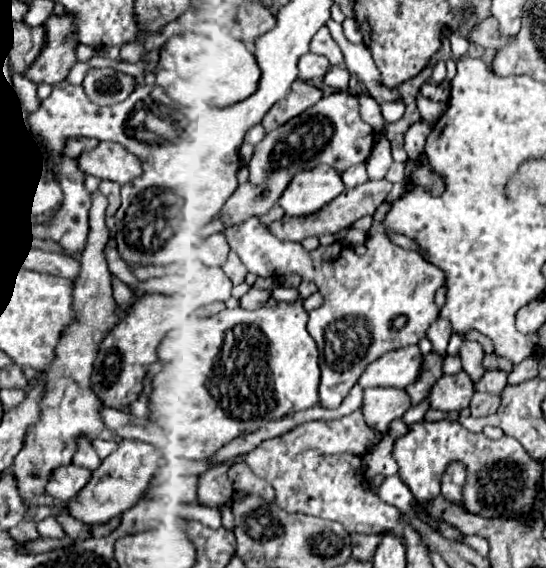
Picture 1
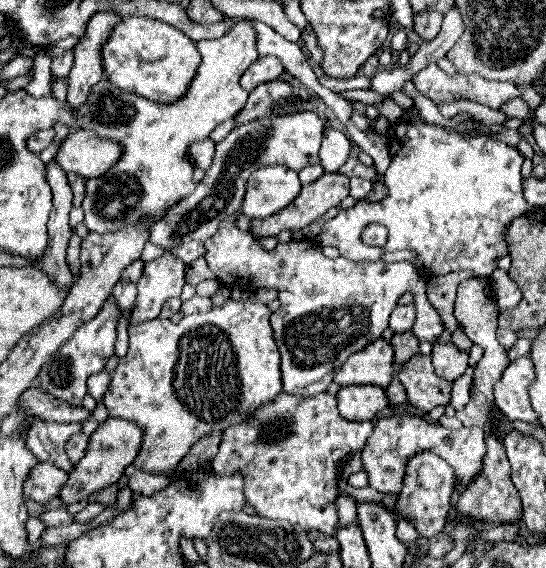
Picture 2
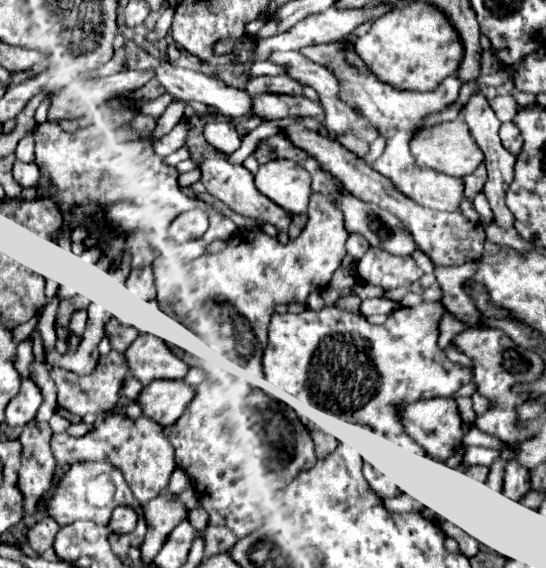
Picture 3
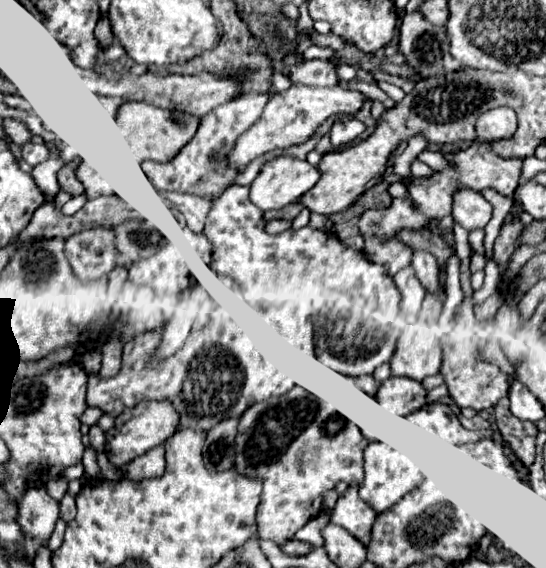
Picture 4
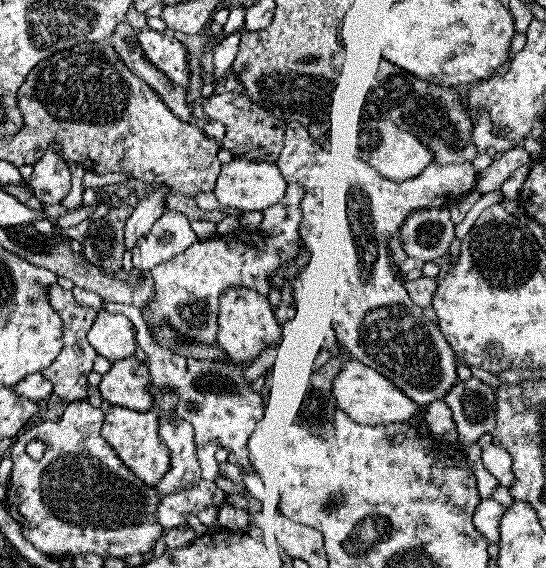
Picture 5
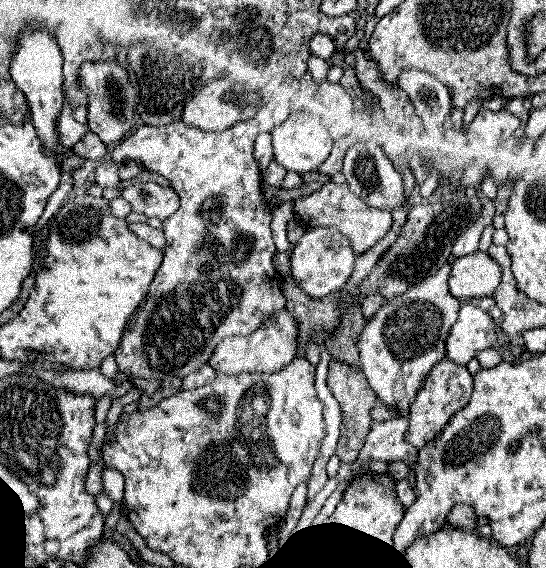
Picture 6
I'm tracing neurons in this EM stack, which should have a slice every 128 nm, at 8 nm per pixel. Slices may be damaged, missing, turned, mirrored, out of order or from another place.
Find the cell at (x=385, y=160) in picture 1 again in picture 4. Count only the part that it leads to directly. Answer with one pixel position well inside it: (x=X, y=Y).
(x=345, y=131)

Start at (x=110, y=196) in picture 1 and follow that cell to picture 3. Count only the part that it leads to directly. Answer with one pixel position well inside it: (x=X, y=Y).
(x=472, y=184)

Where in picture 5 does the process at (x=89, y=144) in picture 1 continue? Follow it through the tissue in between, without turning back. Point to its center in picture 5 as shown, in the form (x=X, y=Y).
(x=498, y=172)

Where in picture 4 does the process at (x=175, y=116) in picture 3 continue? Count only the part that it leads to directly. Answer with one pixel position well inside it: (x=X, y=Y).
(x=373, y=93)

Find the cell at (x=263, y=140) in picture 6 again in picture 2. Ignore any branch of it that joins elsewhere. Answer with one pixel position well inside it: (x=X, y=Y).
(x=330, y=308)

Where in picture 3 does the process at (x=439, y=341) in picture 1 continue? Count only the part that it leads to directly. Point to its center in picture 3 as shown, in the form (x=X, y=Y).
(x=138, y=288)

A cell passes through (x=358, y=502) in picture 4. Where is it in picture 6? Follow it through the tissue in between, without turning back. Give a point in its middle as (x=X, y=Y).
(x=407, y=337)

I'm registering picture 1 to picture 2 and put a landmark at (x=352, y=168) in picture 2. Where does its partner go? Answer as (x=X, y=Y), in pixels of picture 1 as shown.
(x=396, y=169)

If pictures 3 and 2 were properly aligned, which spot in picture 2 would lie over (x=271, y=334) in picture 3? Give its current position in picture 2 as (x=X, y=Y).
(x=279, y=329)

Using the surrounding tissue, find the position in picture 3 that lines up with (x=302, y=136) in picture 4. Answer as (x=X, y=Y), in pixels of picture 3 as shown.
(x=266, y=136)

